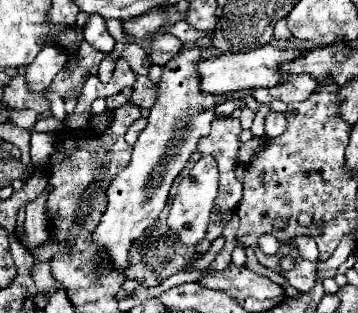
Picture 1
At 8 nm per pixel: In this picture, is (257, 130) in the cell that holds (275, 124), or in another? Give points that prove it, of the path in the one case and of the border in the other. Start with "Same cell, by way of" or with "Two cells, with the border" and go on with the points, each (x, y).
Two cells, with the border (266, 137), (266, 115), (268, 115), (268, 113), (271, 110)

